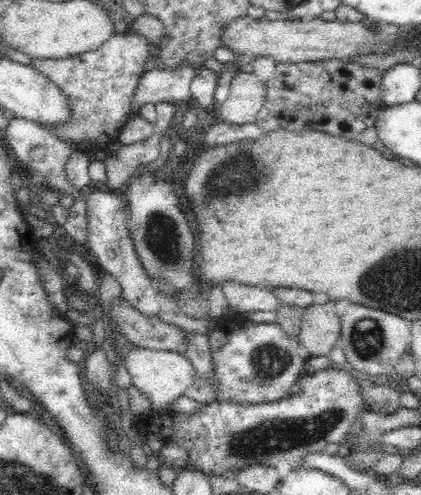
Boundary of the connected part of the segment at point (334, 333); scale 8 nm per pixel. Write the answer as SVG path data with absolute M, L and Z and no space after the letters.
M335 301L314 304L303 311L297 340L308 356L326 356L338 346L341 320L335 311Z

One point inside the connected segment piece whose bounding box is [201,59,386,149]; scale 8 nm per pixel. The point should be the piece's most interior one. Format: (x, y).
(342, 98)

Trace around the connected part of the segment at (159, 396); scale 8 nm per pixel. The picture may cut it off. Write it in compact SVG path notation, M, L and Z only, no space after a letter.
M134 346L125 354L126 369L132 377L132 385L150 400L150 413L166 414L174 411L174 402L185 396L186 390L194 385L195 369L188 357L179 352L150 350Z

